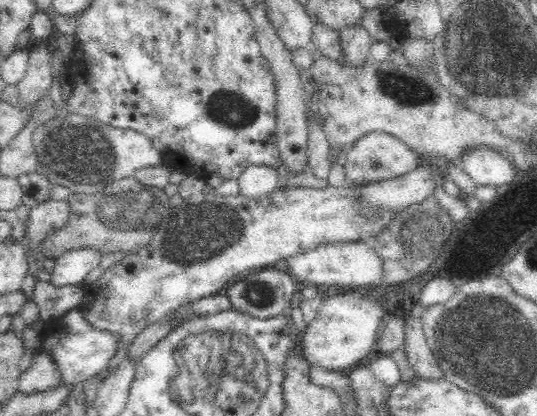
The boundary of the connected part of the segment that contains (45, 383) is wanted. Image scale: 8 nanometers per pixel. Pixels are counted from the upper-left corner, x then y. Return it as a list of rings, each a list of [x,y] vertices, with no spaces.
[[[41,350],[32,359],[31,366],[20,377],[20,392],[27,394],[31,391],[41,392],[67,386],[58,372],[54,357],[49,352]]]

